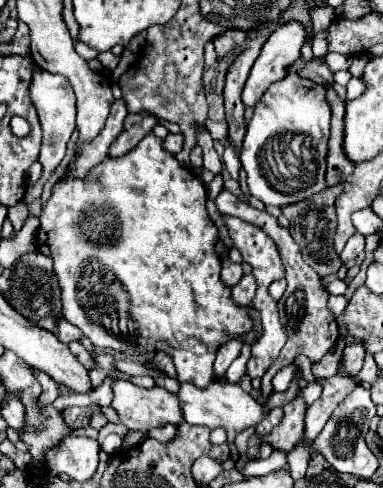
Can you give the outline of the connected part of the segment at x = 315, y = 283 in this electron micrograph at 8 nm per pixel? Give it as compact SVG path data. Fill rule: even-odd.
M223 188L217 198L215 198L215 206L219 212L223 214L229 214L229 216L237 216L241 220L251 220L251 224L259 226L265 234L269 234L277 248L279 248L279 254L281 254L281 260L283 260L283 266L285 266L285 278L287 278L287 290L283 294L283 298L277 302L277 308L279 308L279 320L281 320L281 326L285 328L285 334L287 334L287 342L279 354L279 358L269 366L269 370L265 372L263 380L261 380L261 390L263 390L263 396L267 396L271 392L271 378L277 374L277 370L293 364L293 358L297 354L305 354L309 356L313 362L319 362L325 352L335 346L335 342L339 340L339 328L337 328L337 322L333 318L333 314L327 310L327 290L323 288L321 284L321 278L319 274L303 260L301 256L301 250L297 248L297 242L291 238L289 230L287 228L279 228L277 220L273 216L269 216L267 212L263 210L257 210L241 200L237 200L227 188ZM293 304L297 308L293 308Z

